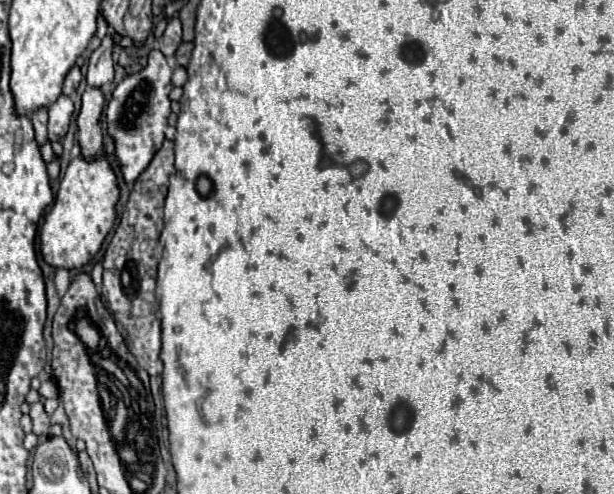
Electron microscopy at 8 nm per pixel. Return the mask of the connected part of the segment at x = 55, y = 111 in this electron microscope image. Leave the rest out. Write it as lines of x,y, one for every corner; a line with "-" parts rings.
60,94
58,100
48,106
48,138
52,142
66,136
72,110
74,110
72,100
64,94

